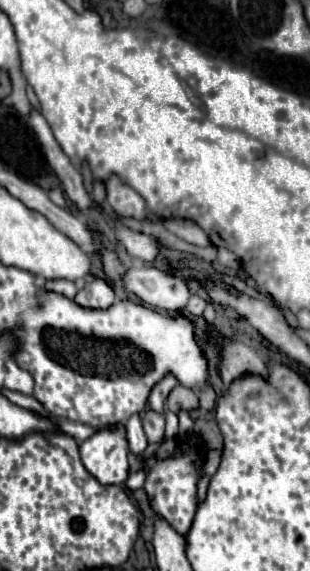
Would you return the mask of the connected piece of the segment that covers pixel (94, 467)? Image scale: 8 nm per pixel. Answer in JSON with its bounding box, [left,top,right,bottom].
[81,425,129,485]

